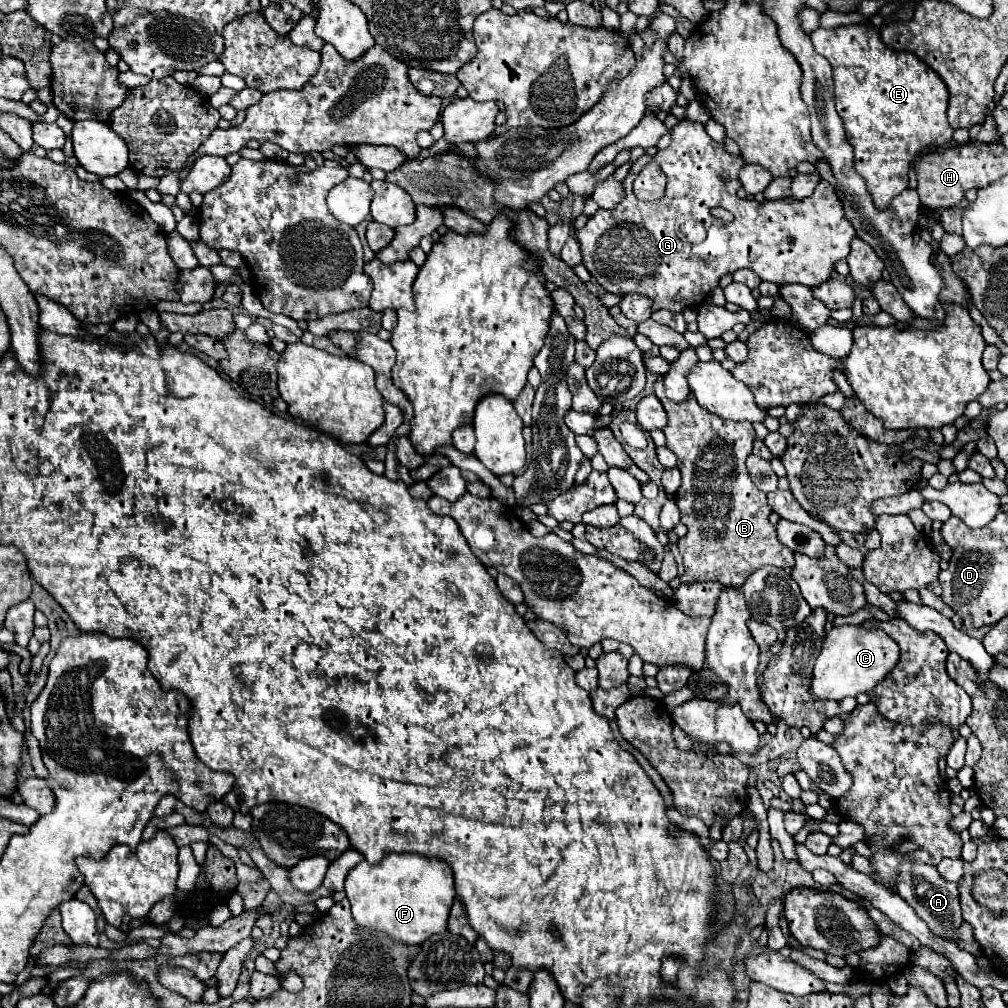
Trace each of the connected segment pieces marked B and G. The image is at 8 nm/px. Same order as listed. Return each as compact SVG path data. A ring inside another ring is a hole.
M663 381L655 383L655 395L661 399L667 411L667 425L663 429L667 437L667 447L677 455L679 471L683 475L681 487L677 491L677 507L681 511L681 523L687 527L687 535L679 539L679 553L683 555L685 573L681 575L683 583L693 581L719 581L725 587L741 587L743 581L763 565L775 567L793 567L795 553L781 545L775 533L775 525L769 521L771 507L767 505L767 497L761 489L757 489L749 477L745 467L745 459L753 449L755 431L749 421L725 421L707 409L703 409L693 395L689 395L683 403L671 403L663 397Z
M681 119L677 125L673 125L673 127L669 129L669 135L671 135L669 147L663 149L663 151L657 151L657 153L653 155L653 159L661 165L661 169L663 169L663 173L665 173L665 177L667 177L667 191L665 191L665 195L663 195L661 199L657 199L657 201L645 203L645 201L635 199L635 195L633 195L631 189L625 189L625 197L617 203L617 207L613 207L611 211L599 209L599 211L597 211L597 217L595 217L595 215L589 217L587 225L585 225L581 231L577 231L577 241L581 243L581 253L583 253L583 265L587 267L587 271L597 279L597 283L599 283L605 291L615 293L615 295L639 293L639 295L645 295L645 297L649 297L649 299L653 301L653 311L669 309L671 313L683 313L683 309L687 309L687 307L693 307L693 305L697 307L697 305L701 305L701 303L707 299L707 295L719 285L719 279L721 279L723 275L727 275L727 273L735 273L737 269L751 269L751 271L753 271L757 277L761 277L763 281L773 281L773 283L777 283L777 285L801 283L801 285L807 285L807 287L815 287L815 285L821 285L823 281L827 281L827 279L831 277L833 265L835 265L839 259L845 259L845 257L849 255L849 251L851 251L851 239L853 239L853 235L855 235L855 229L853 229L851 221L845 217L843 205L841 205L841 201L837 199L833 187L831 187L827 181L819 181L819 185L815 187L813 195L809 195L809 197L805 197L805 199L799 199L799 201L795 201L795 199L790 197L777 200L765 200L761 203L757 203L757 201L753 199L753 203L751 203L749 199L739 199L739 197L737 197L737 189L739 189L739 177L737 177L737 175L739 175L739 169L745 165L743 159L729 155L729 153L725 151L725 145L713 141L713 139L705 133L705 127L703 127L701 123L689 121L689 119ZM721 173L727 173L727 179L725 179L725 181L721 179ZM711 207L727 207L727 209L733 213L733 217L735 217L733 223L723 223L723 221L711 217L711 213L709 213Z

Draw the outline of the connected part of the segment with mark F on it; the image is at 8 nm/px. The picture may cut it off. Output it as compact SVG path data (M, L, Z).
M391 853L379 865L361 861L345 881L353 919L359 927L377 929L405 945L421 945L435 933L445 933L449 909L455 899L453 873L439 859L425 859L413 853Z

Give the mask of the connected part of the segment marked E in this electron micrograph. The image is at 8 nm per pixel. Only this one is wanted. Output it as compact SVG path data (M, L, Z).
M869 25L815 29L813 47L833 67L835 107L845 121L847 139L855 153L855 171L865 179L877 209L885 211L893 197L907 189L907 173L913 157L929 147L953 141L947 121L947 87L921 59L907 51L893 51L881 43L879 31Z

